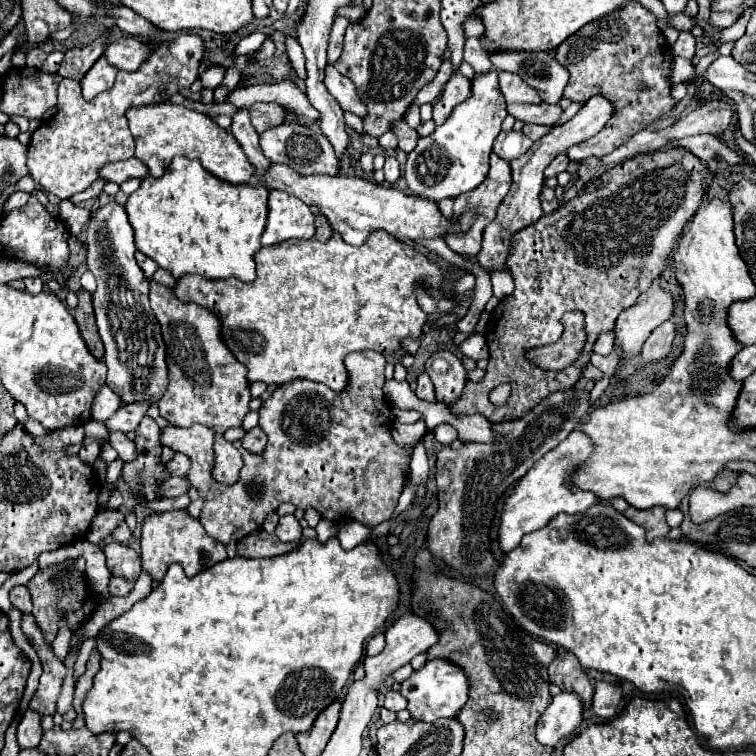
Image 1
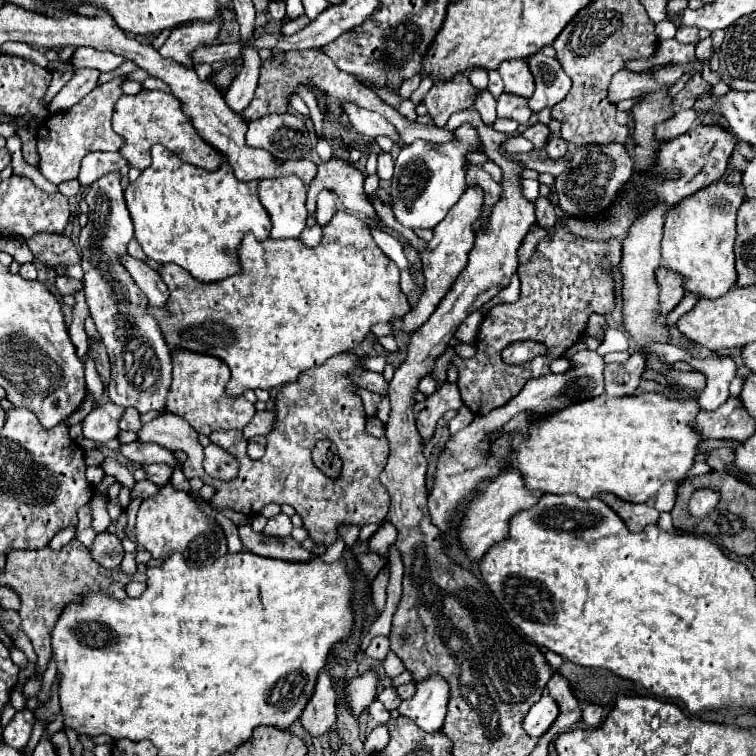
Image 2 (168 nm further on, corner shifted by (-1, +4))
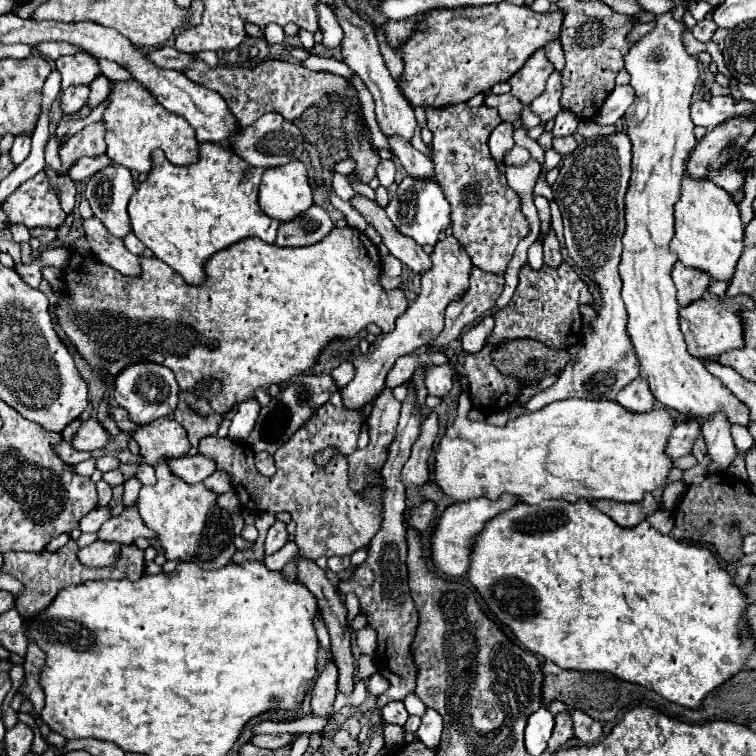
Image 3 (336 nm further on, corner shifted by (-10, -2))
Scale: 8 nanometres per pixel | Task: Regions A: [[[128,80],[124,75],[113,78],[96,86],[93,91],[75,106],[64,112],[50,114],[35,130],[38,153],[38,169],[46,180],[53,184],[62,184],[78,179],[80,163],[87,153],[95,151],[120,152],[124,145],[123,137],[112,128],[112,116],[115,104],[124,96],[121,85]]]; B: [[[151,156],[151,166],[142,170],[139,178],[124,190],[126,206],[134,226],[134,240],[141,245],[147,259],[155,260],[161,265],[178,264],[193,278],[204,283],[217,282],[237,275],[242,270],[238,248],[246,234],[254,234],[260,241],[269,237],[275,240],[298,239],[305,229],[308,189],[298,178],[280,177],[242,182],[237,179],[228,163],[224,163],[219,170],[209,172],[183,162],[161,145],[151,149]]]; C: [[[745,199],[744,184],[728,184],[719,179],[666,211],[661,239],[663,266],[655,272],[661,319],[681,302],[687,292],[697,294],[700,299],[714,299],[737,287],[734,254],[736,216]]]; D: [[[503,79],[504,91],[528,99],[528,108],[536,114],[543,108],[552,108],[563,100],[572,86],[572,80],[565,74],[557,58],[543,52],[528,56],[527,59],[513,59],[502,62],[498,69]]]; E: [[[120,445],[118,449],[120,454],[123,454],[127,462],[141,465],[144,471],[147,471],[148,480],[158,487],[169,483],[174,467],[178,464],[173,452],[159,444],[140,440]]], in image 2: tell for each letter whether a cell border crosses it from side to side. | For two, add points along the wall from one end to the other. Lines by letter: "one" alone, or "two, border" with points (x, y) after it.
A: one
B: two, border (259, 181), (258, 198), (271, 222), (270, 236)
C: two, border (663, 266), (675, 271), (681, 277), (682, 288), (686, 292)
D: two, border (525, 59), (524, 62), (534, 82), (534, 90), (528, 99)
E: two, border (141, 466), (145, 462), (163, 462), (173, 467)

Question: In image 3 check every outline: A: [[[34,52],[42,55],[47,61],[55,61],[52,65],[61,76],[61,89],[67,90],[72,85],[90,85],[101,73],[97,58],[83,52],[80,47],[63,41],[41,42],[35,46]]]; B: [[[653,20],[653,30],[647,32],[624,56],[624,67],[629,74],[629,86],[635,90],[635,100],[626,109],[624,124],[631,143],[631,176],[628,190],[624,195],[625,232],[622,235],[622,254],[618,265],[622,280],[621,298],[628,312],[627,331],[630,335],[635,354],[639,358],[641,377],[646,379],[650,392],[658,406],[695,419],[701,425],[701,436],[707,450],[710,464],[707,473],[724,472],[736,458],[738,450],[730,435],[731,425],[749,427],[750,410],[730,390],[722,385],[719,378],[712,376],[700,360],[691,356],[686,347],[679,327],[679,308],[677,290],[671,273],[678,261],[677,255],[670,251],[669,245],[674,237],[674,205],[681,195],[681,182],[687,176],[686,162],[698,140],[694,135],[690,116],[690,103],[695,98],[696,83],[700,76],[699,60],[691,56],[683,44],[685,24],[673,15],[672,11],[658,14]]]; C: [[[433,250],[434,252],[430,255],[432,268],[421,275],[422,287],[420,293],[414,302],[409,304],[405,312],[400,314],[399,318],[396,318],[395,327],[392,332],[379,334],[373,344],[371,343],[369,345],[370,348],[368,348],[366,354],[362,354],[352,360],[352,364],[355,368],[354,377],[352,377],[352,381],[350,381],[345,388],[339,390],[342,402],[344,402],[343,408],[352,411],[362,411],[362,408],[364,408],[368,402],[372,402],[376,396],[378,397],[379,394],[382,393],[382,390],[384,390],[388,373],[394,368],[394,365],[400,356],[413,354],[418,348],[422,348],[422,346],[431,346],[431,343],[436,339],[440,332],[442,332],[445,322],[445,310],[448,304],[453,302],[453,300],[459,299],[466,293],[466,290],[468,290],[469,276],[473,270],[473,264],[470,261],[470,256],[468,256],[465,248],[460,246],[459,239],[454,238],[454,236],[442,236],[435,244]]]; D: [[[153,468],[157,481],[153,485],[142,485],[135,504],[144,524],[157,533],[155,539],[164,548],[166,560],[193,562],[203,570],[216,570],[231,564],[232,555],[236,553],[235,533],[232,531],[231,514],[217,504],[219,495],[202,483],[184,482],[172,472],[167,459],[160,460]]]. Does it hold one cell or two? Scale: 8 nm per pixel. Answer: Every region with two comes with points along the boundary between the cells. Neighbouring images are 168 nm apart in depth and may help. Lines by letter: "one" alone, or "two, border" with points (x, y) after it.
A: two, border (82, 52), (64, 54), (55, 61)
B: two, border (700, 424), (720, 411), (730, 425)
C: one
D: one

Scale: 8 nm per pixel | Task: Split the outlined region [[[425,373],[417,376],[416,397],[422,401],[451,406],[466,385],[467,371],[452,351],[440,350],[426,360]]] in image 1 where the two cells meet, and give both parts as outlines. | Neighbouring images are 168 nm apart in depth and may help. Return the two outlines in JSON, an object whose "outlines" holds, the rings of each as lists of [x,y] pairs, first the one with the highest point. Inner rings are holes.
{"outlines":[[[[440,350],[426,360],[425,374],[434,386],[435,401],[451,406],[456,402],[466,385],[467,371],[452,351]]],[[[422,373],[417,376],[418,386],[416,388],[416,397],[422,401],[434,402],[435,393],[434,386],[430,381],[430,377],[427,374]]]]}

